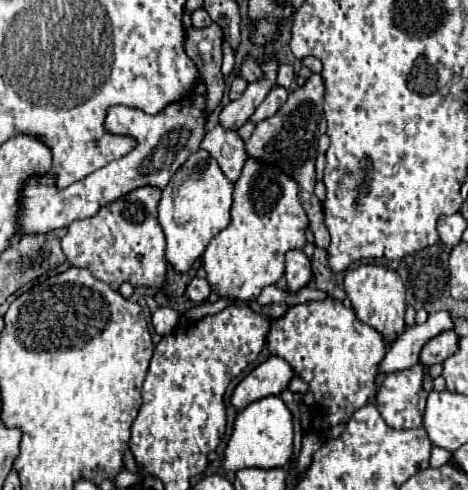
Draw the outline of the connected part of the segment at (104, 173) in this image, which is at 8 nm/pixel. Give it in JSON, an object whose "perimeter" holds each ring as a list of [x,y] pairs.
{"perimeter":[[[192,97],[174,101],[156,115],[148,115],[144,111],[122,105],[110,107],[106,113],[104,129],[108,129],[112,135],[132,137],[136,141],[136,147],[124,157],[108,163],[106,167],[90,173],[82,181],[72,183],[64,189],[58,187],[54,173],[28,177],[20,193],[16,235],[50,233],[54,229],[68,227],[76,219],[86,219],[96,215],[100,207],[124,197],[126,193],[138,187],[150,185],[164,189],[172,179],[172,175],[180,169],[180,165],[184,165],[184,161],[188,161],[188,157],[200,149],[200,141],[204,139],[206,133],[206,123],[208,123],[206,109],[198,107]]]}

